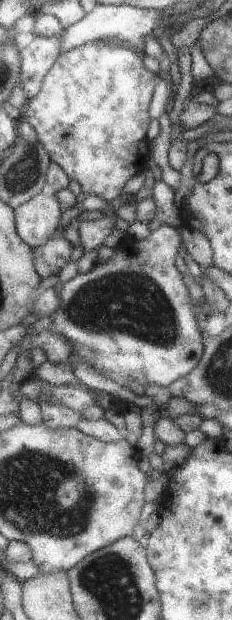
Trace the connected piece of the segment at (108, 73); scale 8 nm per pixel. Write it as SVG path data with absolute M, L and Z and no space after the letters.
M91 40L83 45L74 47L65 53L59 54L51 69L47 71L43 78L39 93L28 100L20 115L21 119L27 120L35 129L38 141L50 155L50 160L65 170L71 180L77 181L82 187L82 195L93 194L102 197L106 202L115 199L122 193L123 186L131 177L145 170L149 159L148 138L146 136L147 127L150 122L148 107L152 100L152 93L158 84L159 76L148 71L143 64L143 58L137 52L125 47L121 41L117 44L105 40Z

